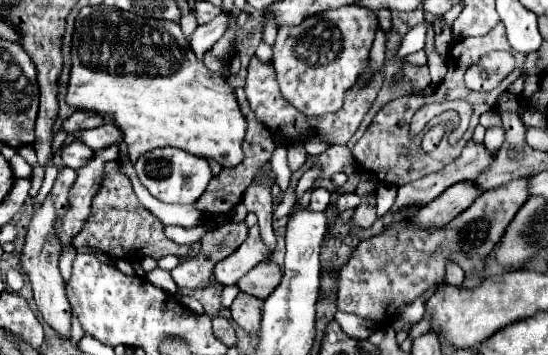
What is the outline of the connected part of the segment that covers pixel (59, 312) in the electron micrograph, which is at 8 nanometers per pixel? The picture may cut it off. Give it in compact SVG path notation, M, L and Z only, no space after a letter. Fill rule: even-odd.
M62 167L58 177L56 177L56 183L54 183L52 191L48 193L42 207L34 213L34 217L30 221L30 227L28 227L28 233L26 233L26 243L24 243L24 249L20 253L20 269L28 275L28 279L32 283L34 301L38 305L40 315L44 317L44 321L52 329L56 329L64 337L70 337L72 311L70 311L70 305L68 305L68 299L66 299L66 293L64 293L64 279L62 279L60 269L58 269L58 257L60 257L58 251L62 249L62 245L58 241L58 235L56 235L54 227L56 227L58 219L62 219L70 209L68 191L72 189L74 181L76 181L76 171L70 169L70 167Z

